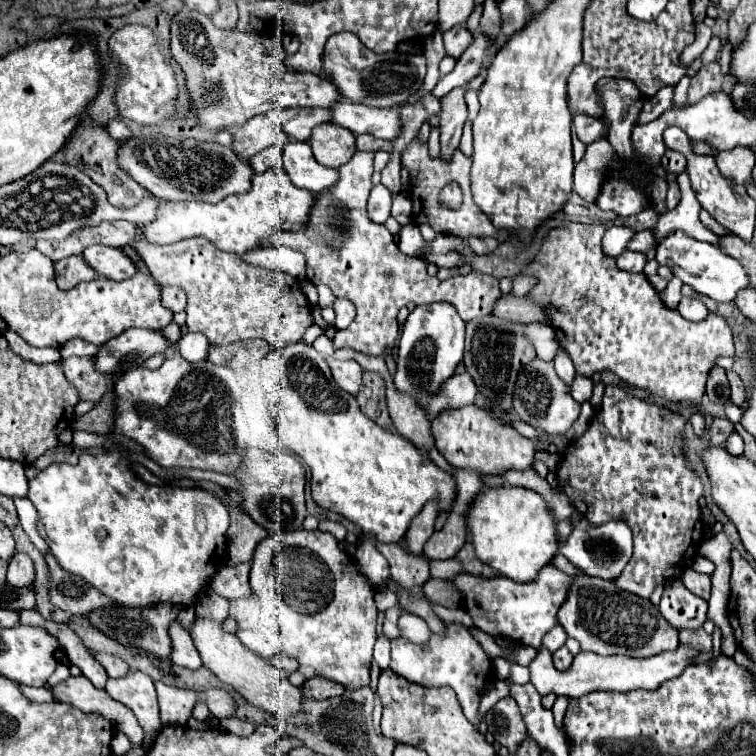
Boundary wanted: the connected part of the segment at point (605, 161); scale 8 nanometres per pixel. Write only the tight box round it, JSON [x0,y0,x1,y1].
[574,138,618,202]

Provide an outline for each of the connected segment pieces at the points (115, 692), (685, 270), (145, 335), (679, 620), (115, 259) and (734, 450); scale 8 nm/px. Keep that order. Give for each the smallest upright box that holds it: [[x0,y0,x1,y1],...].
[[106,670,162,750],[656,230,750,302],[96,328,172,376],[658,578,706,628],[82,246,136,280],[726,432,744,456]]

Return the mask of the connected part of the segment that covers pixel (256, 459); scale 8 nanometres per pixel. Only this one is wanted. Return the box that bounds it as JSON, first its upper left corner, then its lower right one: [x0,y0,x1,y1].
[234,450,306,534]

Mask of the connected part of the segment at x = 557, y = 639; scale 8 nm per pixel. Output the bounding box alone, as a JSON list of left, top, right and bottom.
[544,626,566,652]

